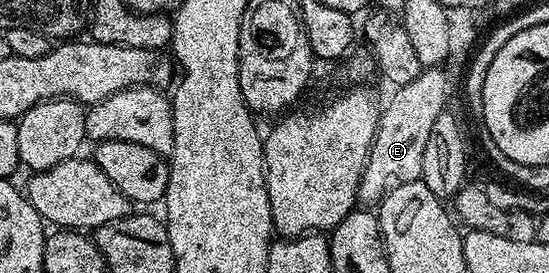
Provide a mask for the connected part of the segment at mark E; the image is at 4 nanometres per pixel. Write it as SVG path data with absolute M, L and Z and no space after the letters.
M429 67L408 85L395 88L388 99L388 104L383 104L380 112L380 120L376 126L376 136L370 145L368 160L364 166L364 172L358 185L358 199L364 205L376 205L385 195L403 183L415 183L422 173L422 153L426 153L426 140L430 138L430 128L434 121L446 110L446 98L444 90L448 87L448 79L443 75L440 67Z

